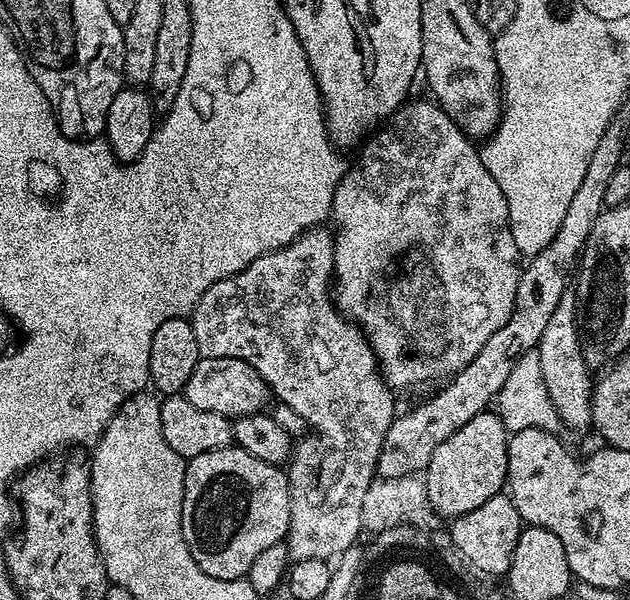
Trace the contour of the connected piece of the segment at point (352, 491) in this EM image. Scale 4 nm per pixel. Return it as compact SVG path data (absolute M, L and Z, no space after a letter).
M314 227L308 229L306 233L301 233L291 243L283 247L273 249L269 253L259 255L259 259L252 261L243 271L231 275L227 279L219 279L219 283L211 283L207 291L199 299L199 303L193 309L191 320L195 331L195 343L199 343L199 351L202 357L227 356L231 359L241 359L249 361L251 367L262 376L262 379L269 385L270 394L280 404L291 407L291 411L303 415L307 419L311 432L308 436L300 438L292 446L291 456L287 462L288 495L290 496L290 518L288 520L288 531L286 533L285 544L287 547L290 562L302 561L303 559L319 558L321 560L332 560L341 555L347 549L352 548L356 539L363 531L361 510L367 489L372 485L377 477L377 460L383 447L383 439L387 439L387 431L391 427L395 416L393 410L393 397L385 378L379 368L379 362L369 346L369 338L366 337L364 329L360 325L349 320L342 315L332 296L331 282L333 276L333 238L334 234L323 229L325 227Z

